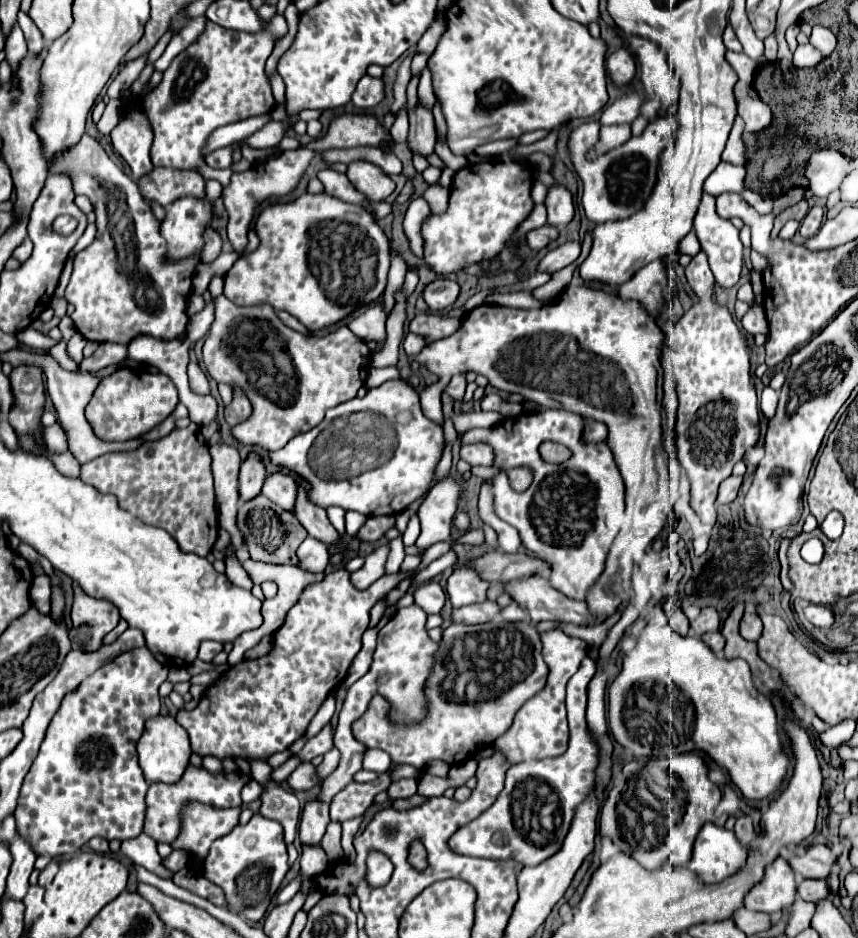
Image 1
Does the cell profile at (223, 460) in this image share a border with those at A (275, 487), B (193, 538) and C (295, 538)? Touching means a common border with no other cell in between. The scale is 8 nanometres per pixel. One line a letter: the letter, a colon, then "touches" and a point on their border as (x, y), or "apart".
A: apart
B: touches (212, 485)
C: touches (238, 525)

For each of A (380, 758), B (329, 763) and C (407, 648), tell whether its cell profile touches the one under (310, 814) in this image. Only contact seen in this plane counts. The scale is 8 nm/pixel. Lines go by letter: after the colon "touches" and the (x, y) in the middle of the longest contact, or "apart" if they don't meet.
A: apart
B: apart
C: touches (321, 801)

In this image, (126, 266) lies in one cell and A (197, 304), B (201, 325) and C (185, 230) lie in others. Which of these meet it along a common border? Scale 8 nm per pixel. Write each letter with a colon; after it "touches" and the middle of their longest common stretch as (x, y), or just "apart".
A: touches (185, 307)
B: touches (186, 325)
C: touches (166, 249)

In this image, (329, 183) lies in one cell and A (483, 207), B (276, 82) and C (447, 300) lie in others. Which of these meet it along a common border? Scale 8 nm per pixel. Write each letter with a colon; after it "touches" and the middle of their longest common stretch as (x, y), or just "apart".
A: apart
B: apart
C: apart

